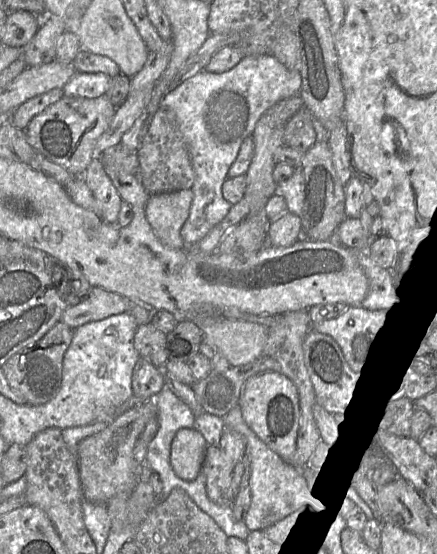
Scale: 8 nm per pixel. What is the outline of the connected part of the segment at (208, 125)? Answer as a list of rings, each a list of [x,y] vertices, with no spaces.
[[[245,56],[235,67],[224,73],[200,71],[162,98],[160,108],[165,108],[174,115],[187,145],[195,174],[191,188],[194,197],[189,217],[181,229],[181,236],[187,246],[196,245],[231,209],[232,205],[223,197],[222,186],[229,178],[228,171],[237,158],[242,142],[252,136],[257,122],[268,109],[281,100],[299,95],[301,86],[300,71],[289,70],[274,56]]]

